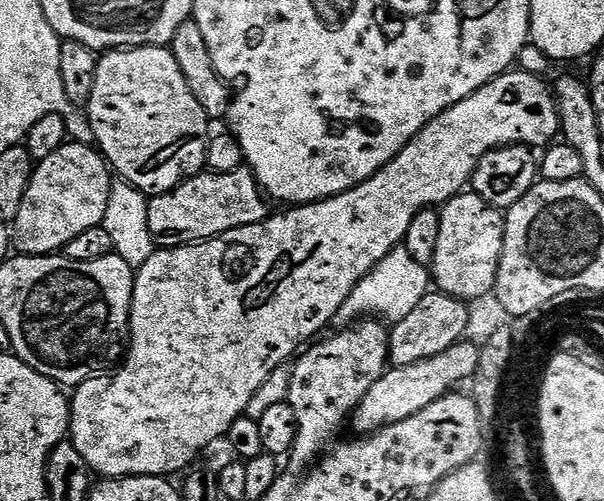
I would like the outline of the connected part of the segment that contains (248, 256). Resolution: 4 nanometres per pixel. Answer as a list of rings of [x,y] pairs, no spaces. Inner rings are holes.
[[[509,69],[498,78],[491,79],[486,86],[478,89],[470,97],[448,107],[436,118],[431,119],[381,171],[377,171],[366,182],[343,191],[341,195],[334,195],[331,199],[319,199],[316,203],[296,205],[291,209],[281,210],[284,211],[281,215],[269,214],[268,218],[261,223],[230,229],[212,239],[193,241],[184,244],[183,247],[156,249],[149,260],[135,272],[136,284],[132,290],[132,313],[128,316],[128,327],[130,332],[132,331],[132,348],[128,351],[128,360],[125,361],[124,368],[117,375],[100,375],[97,379],[85,378],[84,382],[75,388],[70,399],[70,442],[74,445],[74,449],[78,449],[78,453],[82,453],[88,470],[104,479],[129,479],[131,475],[172,477],[175,471],[183,472],[191,468],[192,458],[203,449],[204,442],[215,433],[216,418],[227,413],[228,407],[224,403],[232,403],[236,413],[247,412],[244,410],[247,409],[252,395],[258,394],[260,386],[284,362],[287,364],[301,350],[300,342],[303,339],[315,340],[328,321],[339,314],[341,305],[356,287],[356,282],[363,275],[368,275],[385,256],[393,254],[399,248],[396,247],[399,243],[401,246],[405,242],[408,230],[417,215],[431,208],[428,207],[431,203],[436,203],[435,205],[447,203],[469,186],[472,170],[476,168],[476,163],[486,152],[496,147],[509,145],[523,145],[529,149],[537,149],[536,147],[540,146],[543,148],[561,134],[558,103],[549,84],[547,87],[544,81],[541,76],[531,75],[519,69]]]

